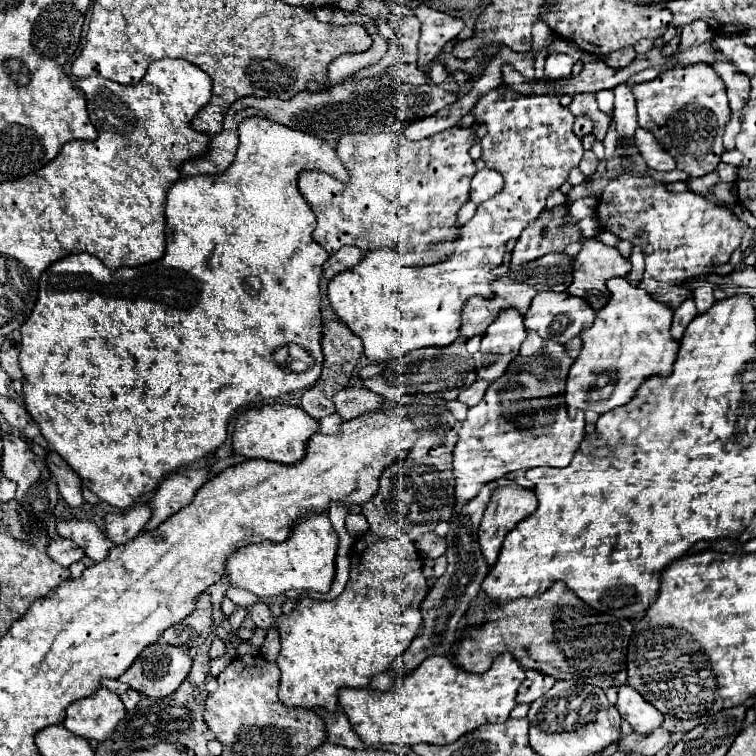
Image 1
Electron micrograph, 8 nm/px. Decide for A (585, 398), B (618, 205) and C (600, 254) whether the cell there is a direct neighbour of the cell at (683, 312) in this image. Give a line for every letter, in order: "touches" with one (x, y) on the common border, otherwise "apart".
A: touches (670, 328)
B: touches (680, 303)
C: apart

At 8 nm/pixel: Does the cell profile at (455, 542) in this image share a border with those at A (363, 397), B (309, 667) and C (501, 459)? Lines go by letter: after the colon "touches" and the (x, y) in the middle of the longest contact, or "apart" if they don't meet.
A: apart
B: touches (415, 633)
C: touches (474, 496)

